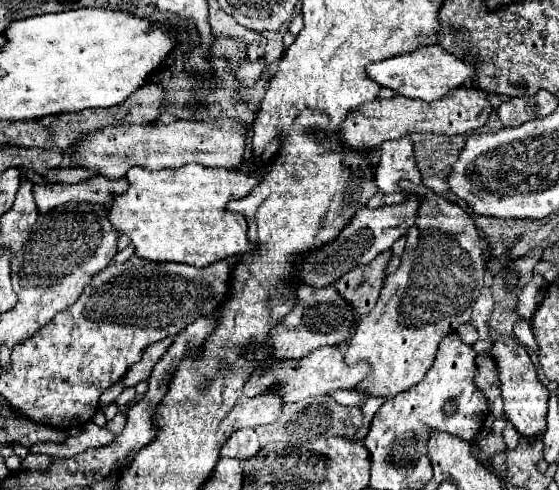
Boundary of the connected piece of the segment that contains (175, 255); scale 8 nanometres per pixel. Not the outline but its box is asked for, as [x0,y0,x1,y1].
[109,164,261,268]

